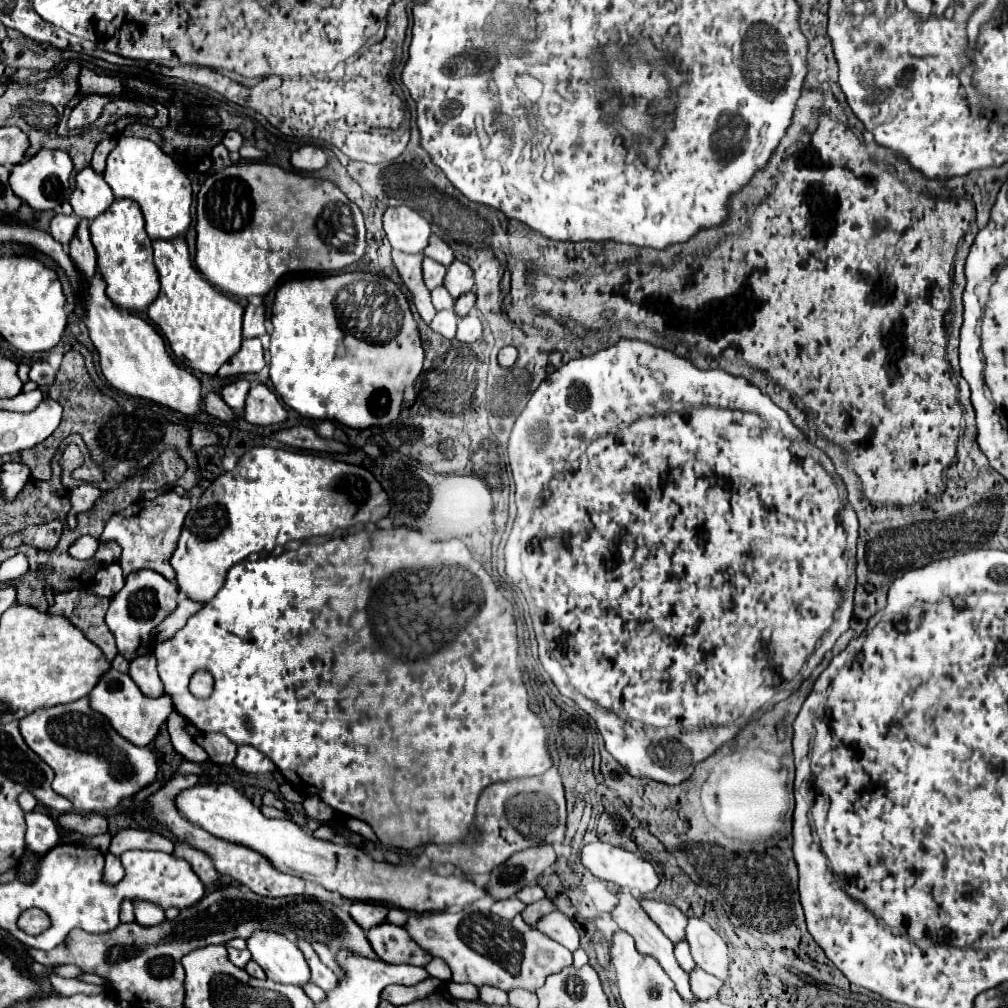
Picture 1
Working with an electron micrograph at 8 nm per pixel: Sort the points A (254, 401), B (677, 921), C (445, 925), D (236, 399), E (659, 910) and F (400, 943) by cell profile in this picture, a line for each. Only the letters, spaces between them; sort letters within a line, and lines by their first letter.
A
B E
C
D
F

